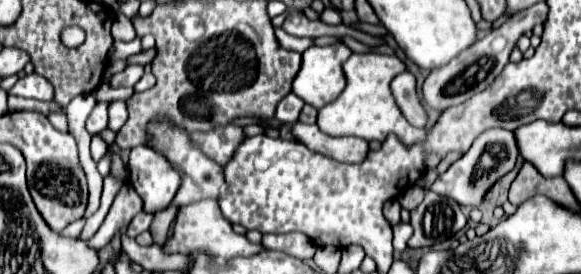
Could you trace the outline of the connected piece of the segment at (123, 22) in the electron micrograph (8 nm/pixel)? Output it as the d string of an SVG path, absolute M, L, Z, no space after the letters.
M118 16L116 22L112 24L112 36L114 40L120 40L120 42L130 42L136 38L136 32L134 32L134 26L130 24L130 18L126 16Z

